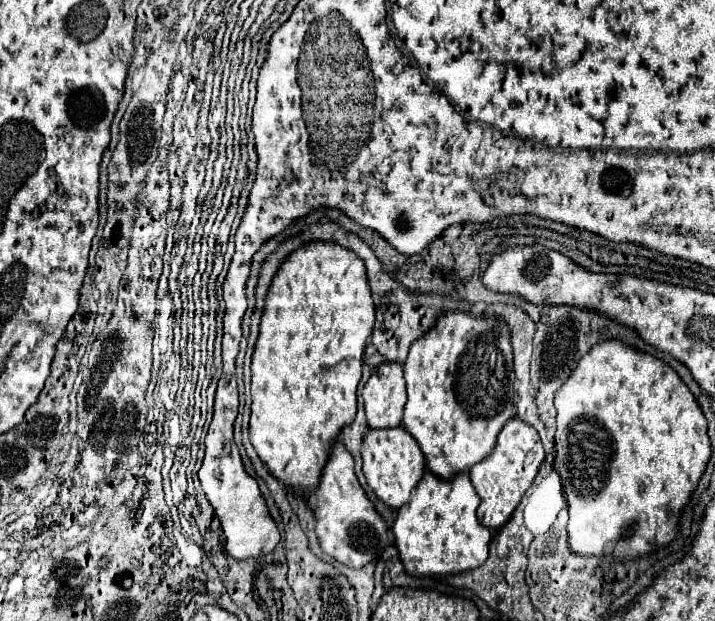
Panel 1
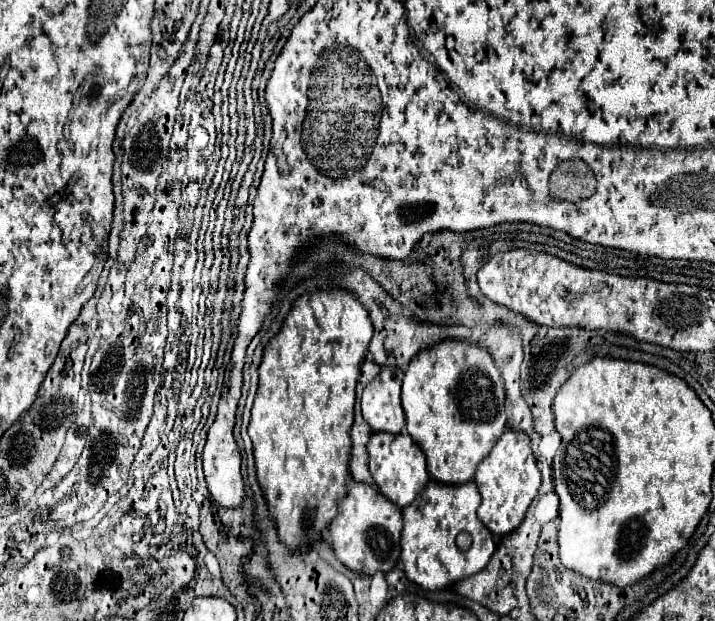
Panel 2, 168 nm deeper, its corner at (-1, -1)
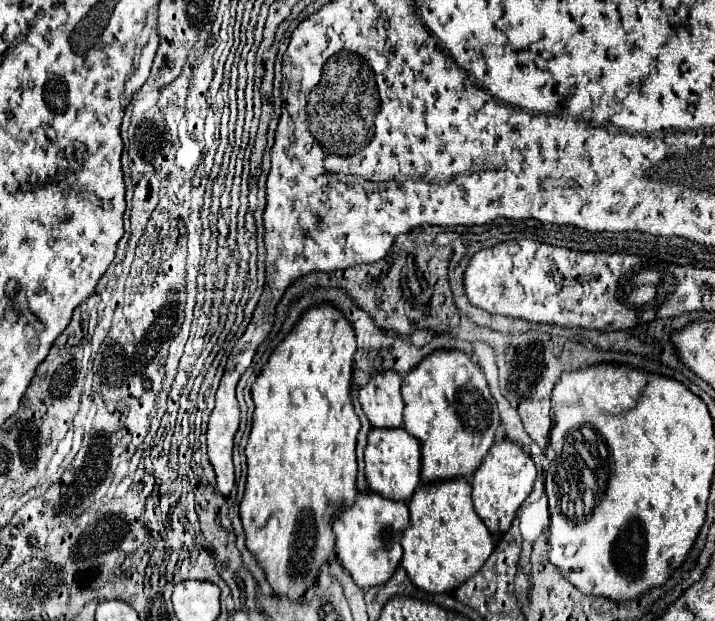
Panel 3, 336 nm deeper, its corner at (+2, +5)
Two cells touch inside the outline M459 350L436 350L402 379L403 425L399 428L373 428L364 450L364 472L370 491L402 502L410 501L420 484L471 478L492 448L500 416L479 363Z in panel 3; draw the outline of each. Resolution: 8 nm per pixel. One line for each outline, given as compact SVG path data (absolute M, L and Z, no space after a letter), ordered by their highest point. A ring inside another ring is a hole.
M436 350L402 379L401 395L404 401L402 428L419 440L421 484L471 478L492 448L496 430L500 426L500 416L484 372L479 363L473 360L470 354L459 350Z
M373 428L368 433L364 450L364 472L370 491L402 502L410 501L419 487L421 475L421 448L417 438L405 428Z

